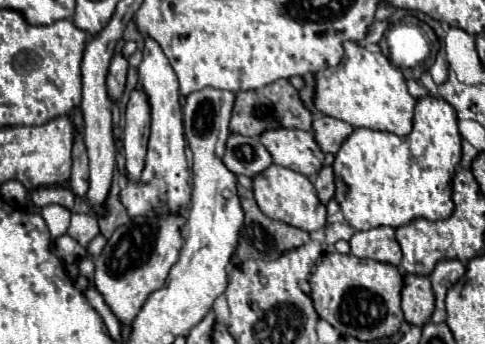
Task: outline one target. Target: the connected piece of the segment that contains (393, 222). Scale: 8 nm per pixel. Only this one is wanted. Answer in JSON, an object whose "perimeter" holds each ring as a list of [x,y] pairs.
{"perimeter":[[[425,96],[417,100],[413,132],[409,136],[395,136],[391,132],[377,132],[369,128],[355,128],[355,132],[343,142],[341,150],[335,154],[335,198],[341,204],[345,220],[355,230],[371,230],[377,226],[399,228],[409,224],[415,218],[443,220],[449,218],[455,210],[451,202],[451,178],[461,162],[461,134],[457,128],[457,114],[443,98]]]}

